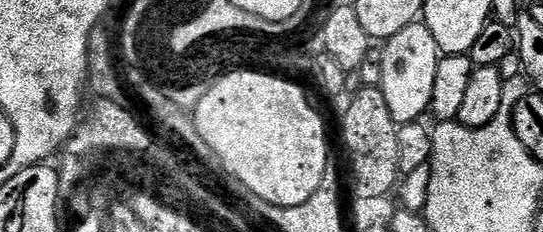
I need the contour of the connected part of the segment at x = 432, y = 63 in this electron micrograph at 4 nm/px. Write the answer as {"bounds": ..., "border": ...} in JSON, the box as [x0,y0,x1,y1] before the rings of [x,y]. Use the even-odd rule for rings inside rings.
{"bounds":[379,21,442,124],"border":[[[423,21],[410,23],[402,32],[383,43],[384,54],[379,55],[382,64],[382,80],[379,87],[386,96],[386,105],[390,107],[390,116],[397,124],[419,122],[429,113],[434,96],[434,76],[438,73],[438,64],[442,57],[438,44]]]}

